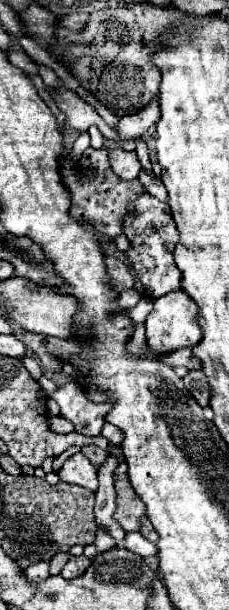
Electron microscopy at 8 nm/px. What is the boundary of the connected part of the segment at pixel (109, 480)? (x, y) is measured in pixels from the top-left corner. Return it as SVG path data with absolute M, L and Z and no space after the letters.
M110 456L110 460L106 460L106 464L102 464L102 472L98 472L98 490L96 490L96 506L94 506L94 516L96 516L96 524L98 528L104 528L114 540L116 546L122 546L124 540L124 530L118 528L118 522L114 520L114 512L116 512L116 492L114 492L114 468L116 468L118 460L114 456Z

